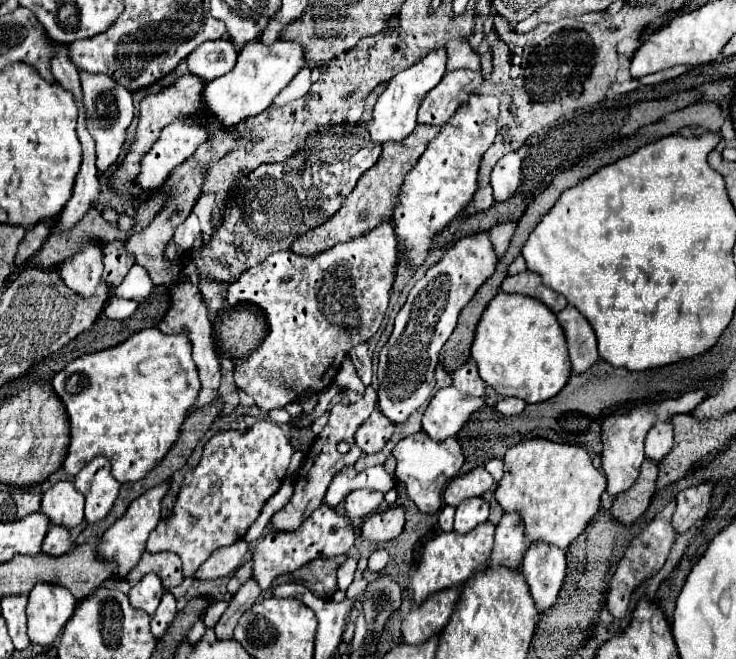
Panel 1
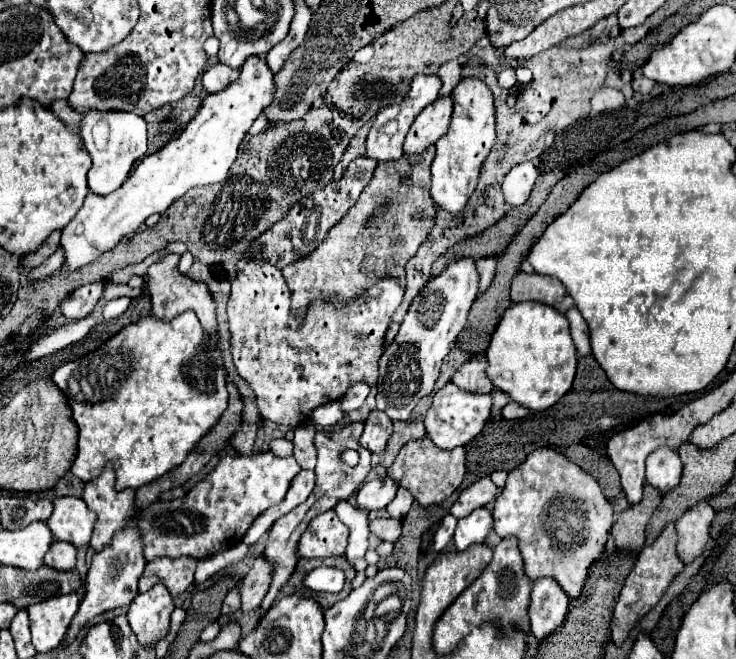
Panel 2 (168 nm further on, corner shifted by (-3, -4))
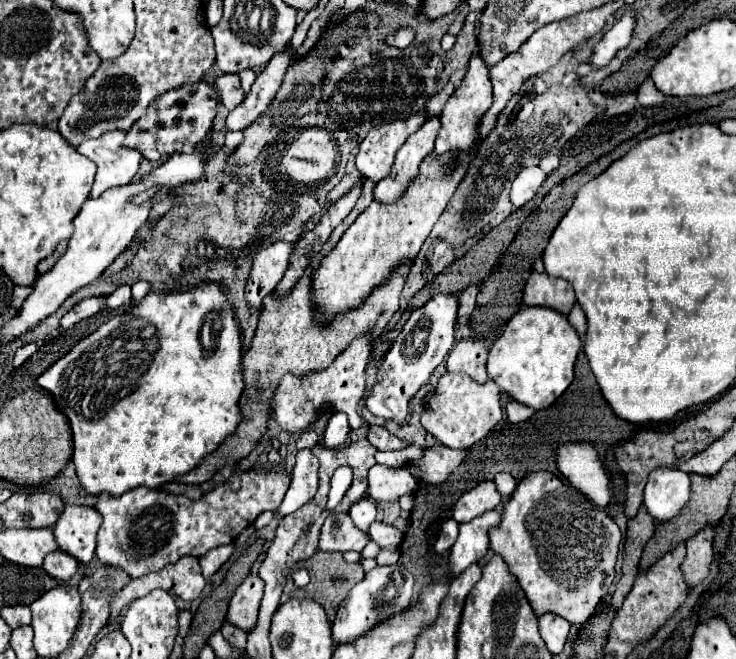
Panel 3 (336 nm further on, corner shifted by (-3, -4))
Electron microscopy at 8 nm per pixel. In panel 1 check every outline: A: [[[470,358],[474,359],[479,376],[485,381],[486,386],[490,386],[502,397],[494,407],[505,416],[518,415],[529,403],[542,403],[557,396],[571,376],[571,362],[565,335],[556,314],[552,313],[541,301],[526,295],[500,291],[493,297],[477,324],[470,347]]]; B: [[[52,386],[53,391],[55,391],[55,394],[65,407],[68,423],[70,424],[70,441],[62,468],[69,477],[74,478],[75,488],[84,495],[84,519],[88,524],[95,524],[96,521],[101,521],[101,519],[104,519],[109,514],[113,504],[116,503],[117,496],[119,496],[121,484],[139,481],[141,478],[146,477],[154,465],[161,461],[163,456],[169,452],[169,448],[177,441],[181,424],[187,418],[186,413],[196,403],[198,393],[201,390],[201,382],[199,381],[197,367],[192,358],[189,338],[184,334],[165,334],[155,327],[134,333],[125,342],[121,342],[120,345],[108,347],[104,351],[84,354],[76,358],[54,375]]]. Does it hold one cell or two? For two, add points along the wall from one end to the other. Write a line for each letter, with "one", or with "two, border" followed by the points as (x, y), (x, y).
A: two, border (502, 398), (504, 396), (516, 396), (527, 404)
B: two, border (73, 477), (95, 456), (101, 455), (108, 460), (110, 473), (122, 483)

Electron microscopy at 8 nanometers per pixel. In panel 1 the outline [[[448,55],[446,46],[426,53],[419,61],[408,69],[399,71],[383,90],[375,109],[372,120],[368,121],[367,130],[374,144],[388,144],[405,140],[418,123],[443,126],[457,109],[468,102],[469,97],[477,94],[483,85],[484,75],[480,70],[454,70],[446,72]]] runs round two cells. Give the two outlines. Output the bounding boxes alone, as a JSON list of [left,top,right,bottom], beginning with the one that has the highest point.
[[367,46,447,144],[418,70,484,126]]

